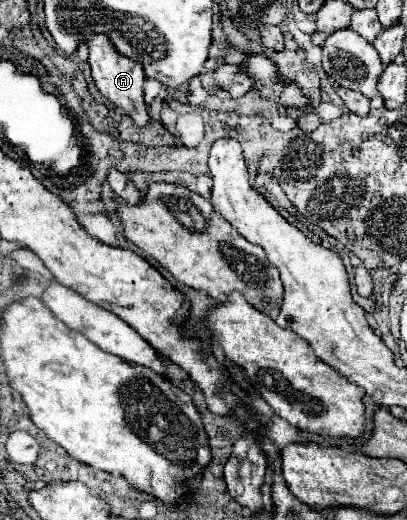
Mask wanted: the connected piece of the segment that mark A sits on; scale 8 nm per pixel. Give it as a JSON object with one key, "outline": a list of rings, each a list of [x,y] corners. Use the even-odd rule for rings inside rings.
{"outline":[[[94,36],[88,42],[88,50],[90,50],[90,58],[88,64],[92,68],[92,78],[96,88],[100,90],[100,94],[114,106],[126,112],[126,116],[130,116],[134,120],[136,126],[146,126],[150,122],[150,114],[144,102],[144,82],[146,82],[146,74],[140,66],[140,62],[134,62],[122,54],[118,54],[114,50],[114,46],[110,44],[110,40],[106,36]]]}

